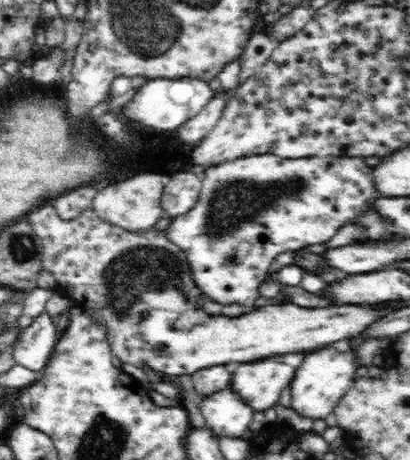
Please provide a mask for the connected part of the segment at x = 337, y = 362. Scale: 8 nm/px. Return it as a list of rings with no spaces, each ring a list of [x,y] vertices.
[[[328,345],[326,348],[317,348],[305,353],[302,364],[296,368],[291,387],[291,407],[298,413],[314,420],[325,418],[334,411],[341,397],[352,387],[355,382],[354,375],[358,371],[356,349],[339,348]]]

